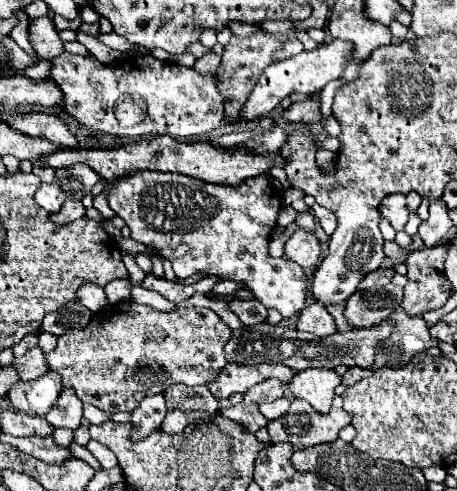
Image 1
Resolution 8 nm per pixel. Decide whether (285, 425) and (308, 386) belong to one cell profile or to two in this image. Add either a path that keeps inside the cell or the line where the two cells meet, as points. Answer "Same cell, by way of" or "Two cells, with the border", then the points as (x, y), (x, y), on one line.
Two cells, with the border (292, 398), (309, 402), (311, 409), (316, 410), (320, 414), (328, 414), (331, 407), (333, 407)

